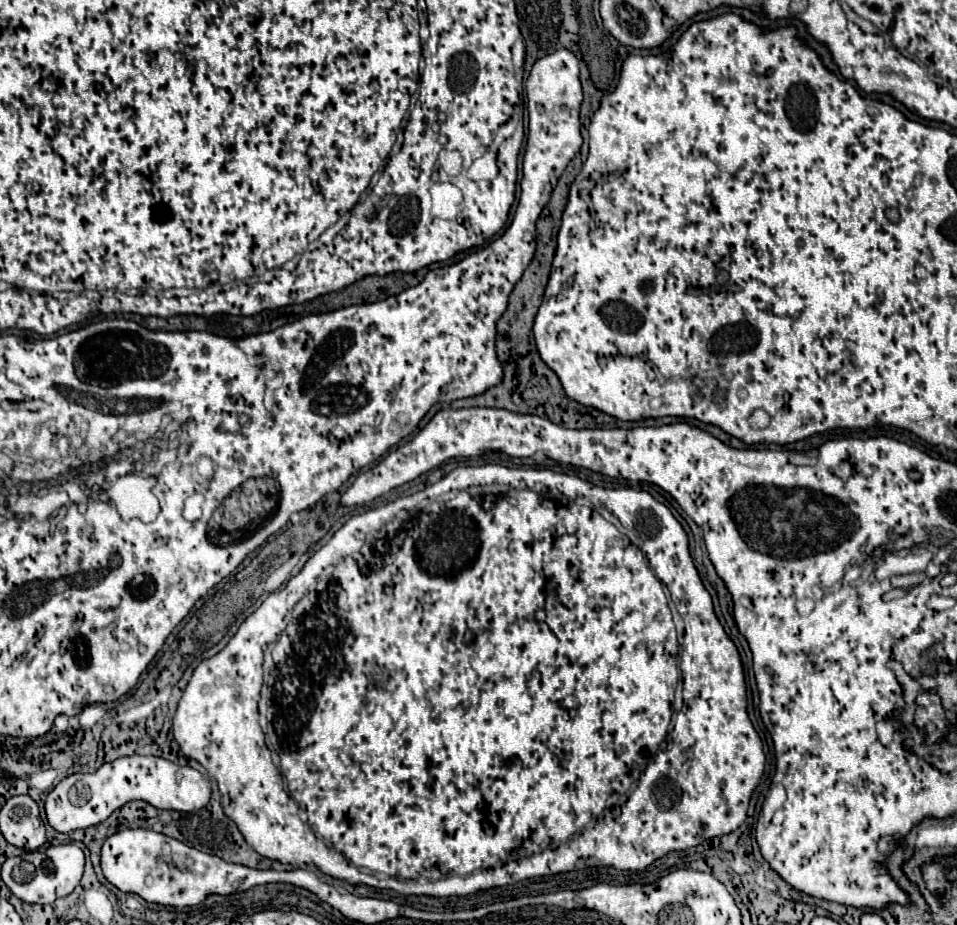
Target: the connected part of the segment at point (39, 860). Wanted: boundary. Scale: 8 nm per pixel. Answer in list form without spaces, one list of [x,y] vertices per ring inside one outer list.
[[[60,844],[24,852],[22,856],[8,858],[2,864],[2,880],[14,896],[30,904],[50,904],[74,892],[84,874],[84,852],[76,844]]]

